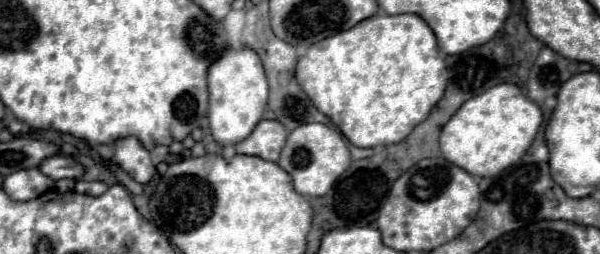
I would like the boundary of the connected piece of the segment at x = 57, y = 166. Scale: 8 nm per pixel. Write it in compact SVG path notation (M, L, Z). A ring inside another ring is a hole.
M52 155L52 157L46 157L38 165L38 171L48 175L52 181L58 181L58 179L64 179L64 177L80 179L80 175L84 173L84 167L74 159L68 159L68 157L62 157L62 155Z

